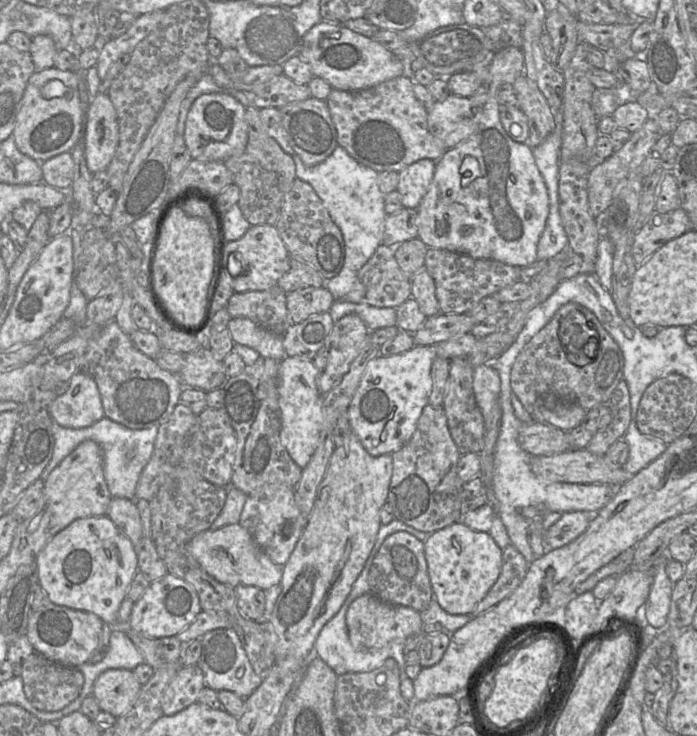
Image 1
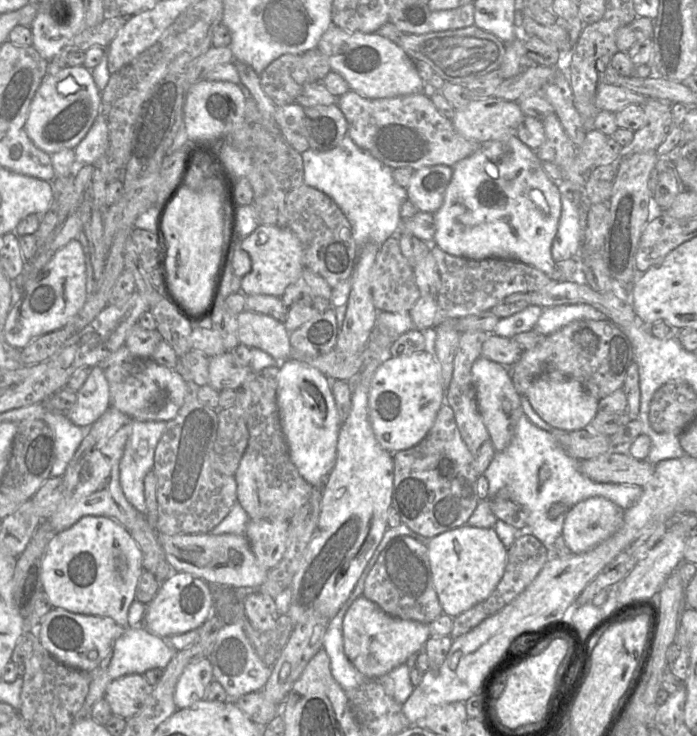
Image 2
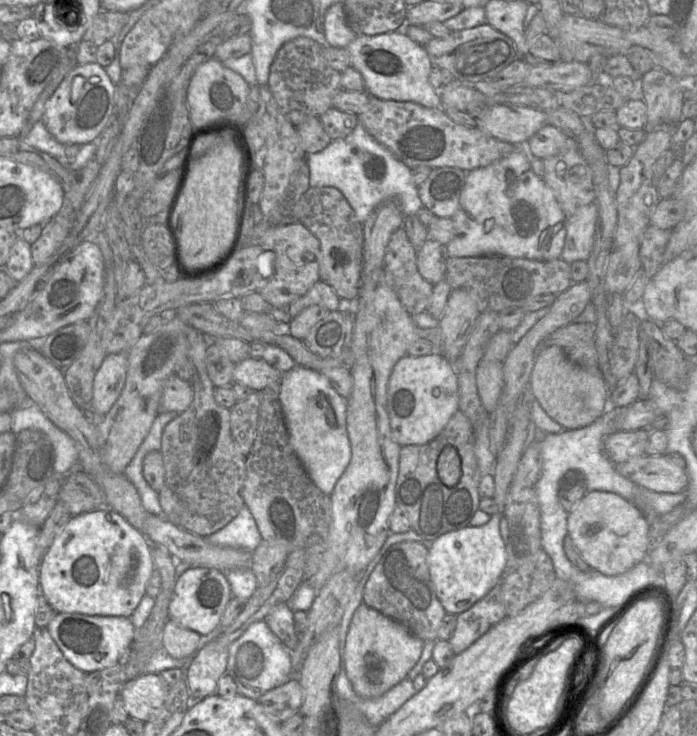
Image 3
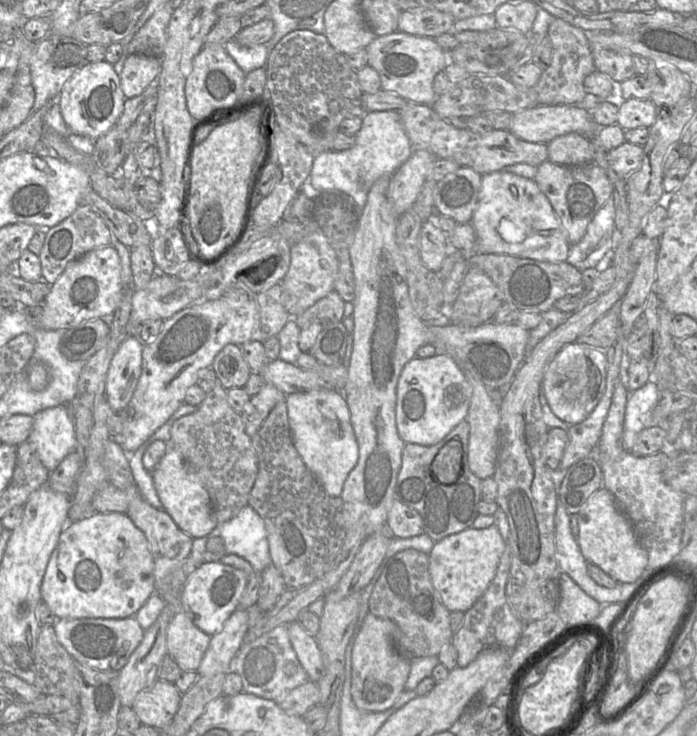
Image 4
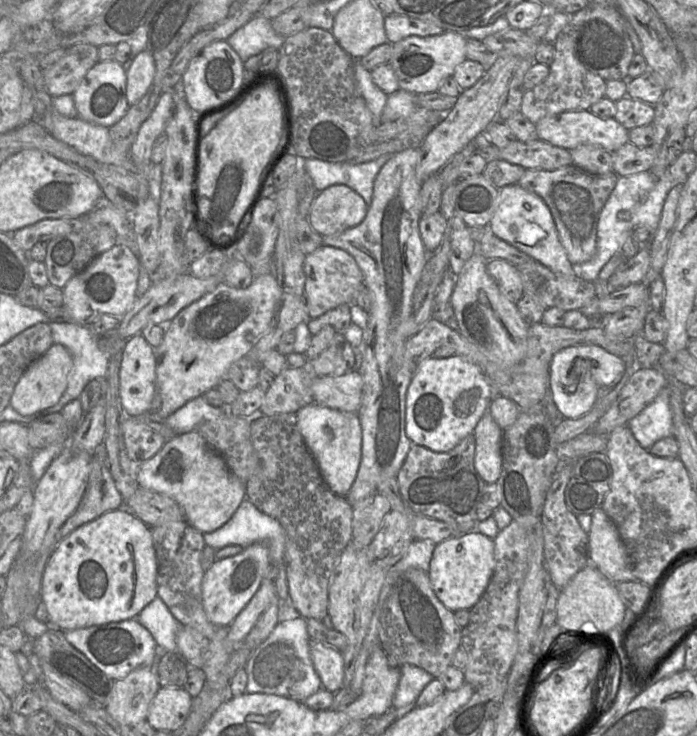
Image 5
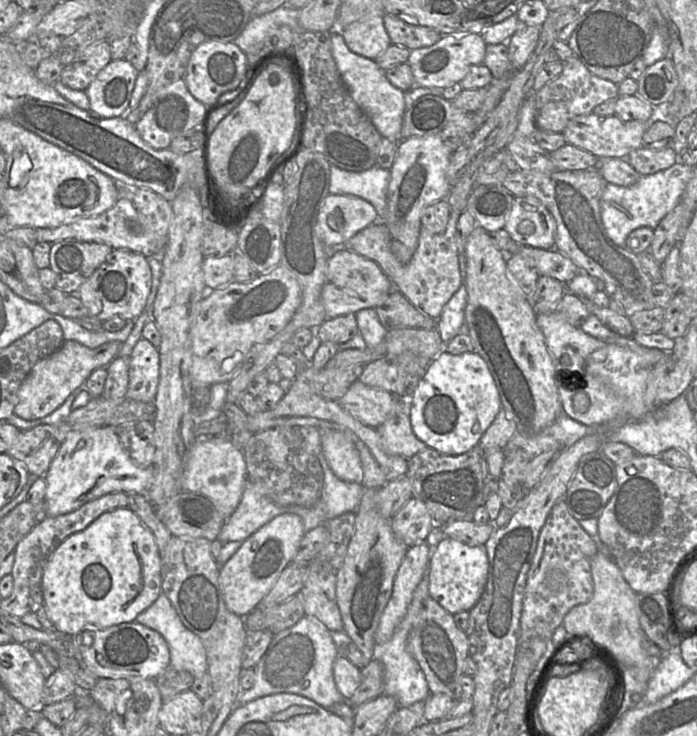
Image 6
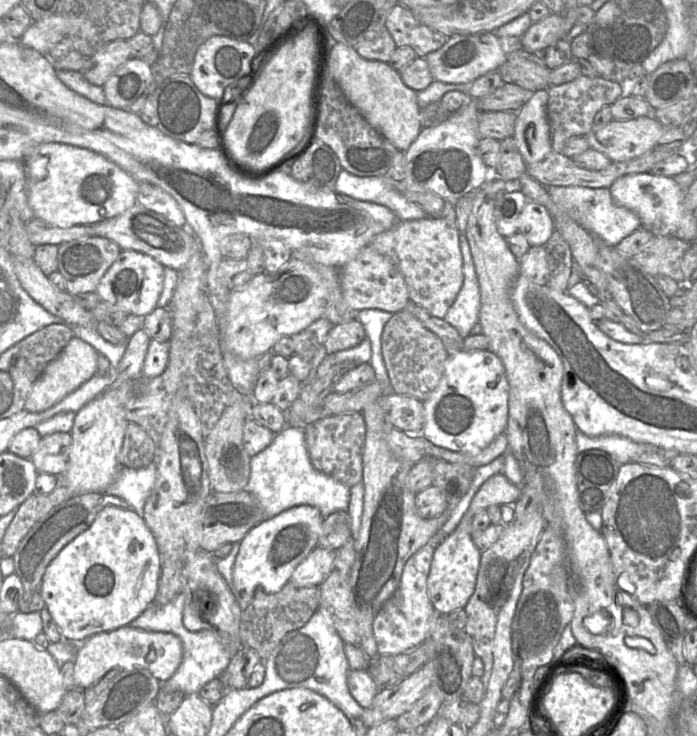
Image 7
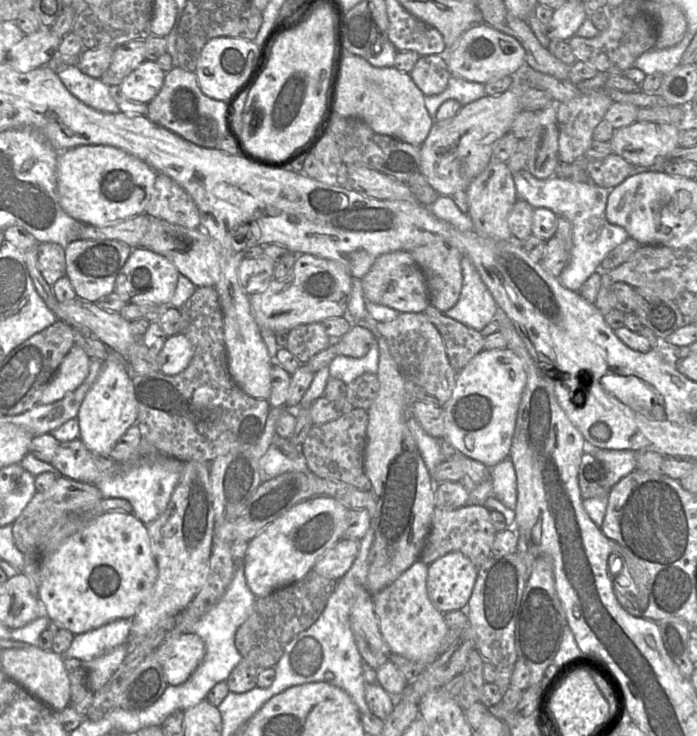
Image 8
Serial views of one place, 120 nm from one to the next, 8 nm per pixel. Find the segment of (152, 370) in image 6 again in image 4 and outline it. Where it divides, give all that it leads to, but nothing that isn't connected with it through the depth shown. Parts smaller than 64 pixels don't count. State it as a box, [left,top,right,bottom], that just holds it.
[106,335,144,411]

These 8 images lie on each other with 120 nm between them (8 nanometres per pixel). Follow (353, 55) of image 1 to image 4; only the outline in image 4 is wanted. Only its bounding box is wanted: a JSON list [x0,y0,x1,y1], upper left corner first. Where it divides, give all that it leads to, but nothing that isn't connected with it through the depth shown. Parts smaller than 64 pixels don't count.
[367,31,449,106]

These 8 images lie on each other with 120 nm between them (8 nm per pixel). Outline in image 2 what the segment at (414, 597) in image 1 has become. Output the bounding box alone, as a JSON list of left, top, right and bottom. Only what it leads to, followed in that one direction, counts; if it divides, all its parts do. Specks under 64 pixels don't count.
[362,536,443,624]

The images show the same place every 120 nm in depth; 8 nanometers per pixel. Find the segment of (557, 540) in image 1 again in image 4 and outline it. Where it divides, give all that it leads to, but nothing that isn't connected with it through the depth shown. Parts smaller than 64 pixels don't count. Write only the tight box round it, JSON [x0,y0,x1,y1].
[578,488,648,583]

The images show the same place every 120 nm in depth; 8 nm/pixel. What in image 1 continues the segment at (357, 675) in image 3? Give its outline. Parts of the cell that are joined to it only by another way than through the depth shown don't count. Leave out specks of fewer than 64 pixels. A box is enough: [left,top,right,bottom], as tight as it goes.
[346,593,424,648]

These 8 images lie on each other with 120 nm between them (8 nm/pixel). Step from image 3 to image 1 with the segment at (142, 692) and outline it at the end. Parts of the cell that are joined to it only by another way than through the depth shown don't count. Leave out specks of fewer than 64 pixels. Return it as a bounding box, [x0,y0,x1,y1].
[93,669,142,718]

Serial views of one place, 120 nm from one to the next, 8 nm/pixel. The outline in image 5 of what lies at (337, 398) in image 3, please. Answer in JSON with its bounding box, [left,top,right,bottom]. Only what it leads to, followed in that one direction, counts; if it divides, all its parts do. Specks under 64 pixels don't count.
[296,402,363,496]

